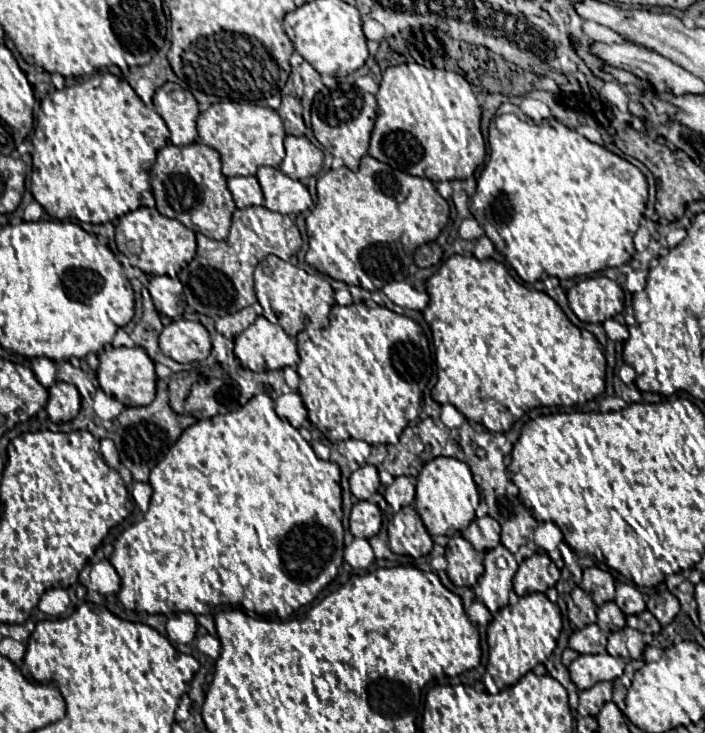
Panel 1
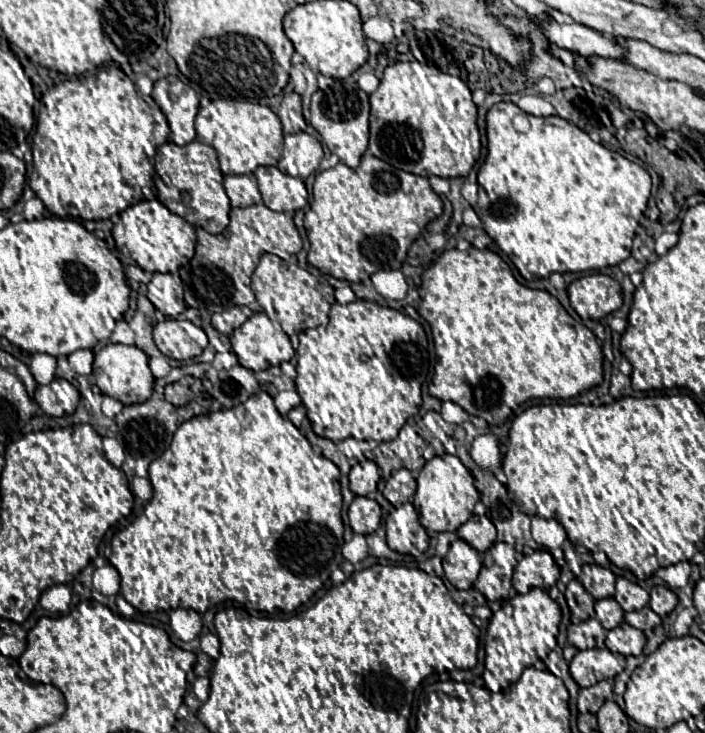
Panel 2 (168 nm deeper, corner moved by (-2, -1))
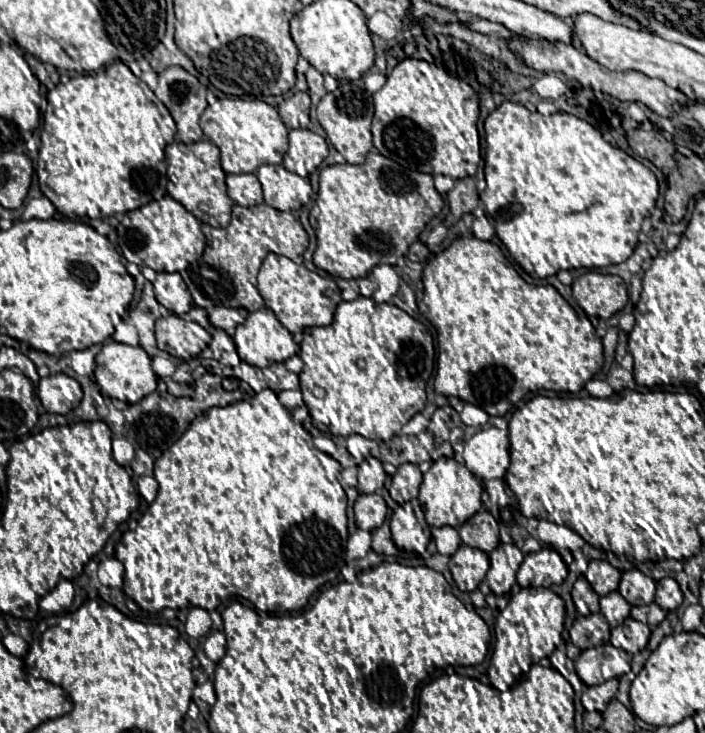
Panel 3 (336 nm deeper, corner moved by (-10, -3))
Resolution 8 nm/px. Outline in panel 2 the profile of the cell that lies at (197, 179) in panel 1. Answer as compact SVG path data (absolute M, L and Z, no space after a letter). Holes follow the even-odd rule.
M168 141L156 149L154 167L158 173L158 201L164 203L172 213L180 215L194 227L206 229L208 233L222 233L228 227L230 199L222 187L222 171L216 159L216 151L210 145L192 141L178 147Z

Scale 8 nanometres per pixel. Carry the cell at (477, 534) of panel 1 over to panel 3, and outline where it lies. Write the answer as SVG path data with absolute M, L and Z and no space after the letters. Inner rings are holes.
M478 511L470 521L466 521L464 525L458 527L458 533L462 537L462 541L470 547L478 547L486 553L490 553L498 543L498 523L496 519L488 513L488 511Z

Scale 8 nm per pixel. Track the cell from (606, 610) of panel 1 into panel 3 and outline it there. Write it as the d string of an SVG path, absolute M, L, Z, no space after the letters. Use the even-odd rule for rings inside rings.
M614 591L610 595L604 595L600 599L600 607L602 607L602 613L604 613L610 627L622 625L626 621L626 617L630 617L630 609L632 609L628 605L628 601L618 591Z

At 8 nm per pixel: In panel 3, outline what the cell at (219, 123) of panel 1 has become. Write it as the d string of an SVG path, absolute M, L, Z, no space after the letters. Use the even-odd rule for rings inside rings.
M216 99L202 113L200 127L204 137L220 149L220 161L226 173L256 173L260 165L282 165L288 151L288 129L282 123L276 107L259 99Z

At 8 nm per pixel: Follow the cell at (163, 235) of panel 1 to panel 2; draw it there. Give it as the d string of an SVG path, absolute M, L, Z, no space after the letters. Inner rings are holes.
M158 199L140 201L122 211L120 221L112 229L112 235L116 247L120 251L128 251L132 263L142 267L144 271L175 273L181 267L191 269L190 260L196 247L196 231L186 219L178 217L176 213L170 213Z

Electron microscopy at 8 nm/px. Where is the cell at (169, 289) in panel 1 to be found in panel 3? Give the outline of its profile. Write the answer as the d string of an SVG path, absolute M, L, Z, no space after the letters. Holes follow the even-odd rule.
M158 273L158 279L154 281L154 293L158 303L178 317L192 309L192 295L180 273Z

